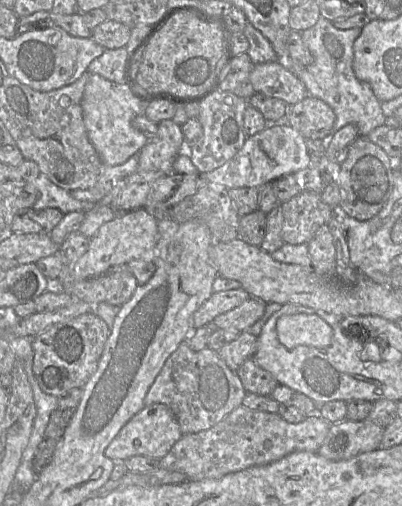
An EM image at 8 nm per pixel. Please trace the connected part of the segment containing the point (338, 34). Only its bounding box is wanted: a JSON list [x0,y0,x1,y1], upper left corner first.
[298,16,386,137]

